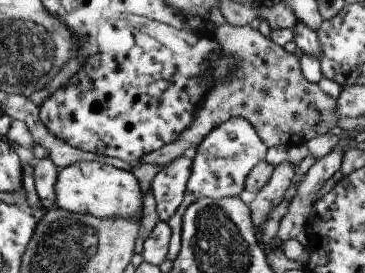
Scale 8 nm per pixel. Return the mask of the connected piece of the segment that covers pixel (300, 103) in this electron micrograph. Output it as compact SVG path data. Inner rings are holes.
M225 21L215 29L213 36L227 55L233 55L239 61L233 79L221 81L212 87L193 125L175 143L149 153L141 162L164 168L187 153L191 155L217 125L236 117L248 119L267 147L283 145L286 148L306 144L315 137L329 133L333 127L337 127L337 121L343 119L338 113L338 98L327 95L317 83L305 77L298 52L285 51L249 25L237 27Z

